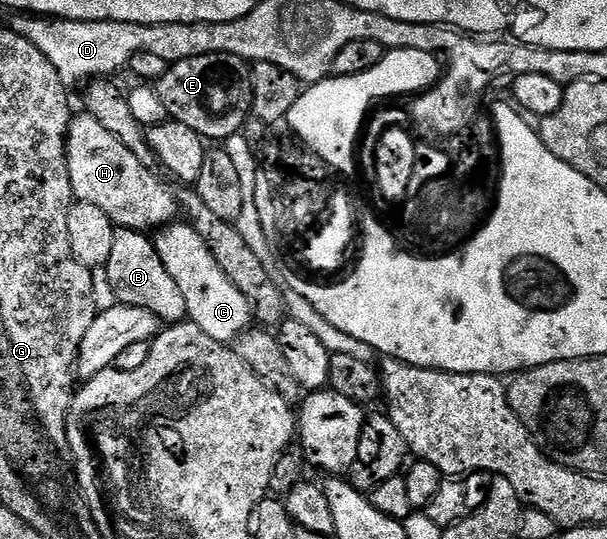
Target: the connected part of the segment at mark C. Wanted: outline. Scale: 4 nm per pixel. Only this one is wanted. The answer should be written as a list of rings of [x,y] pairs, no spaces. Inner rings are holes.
[[[169,224],[159,231],[160,235],[155,235],[156,251],[166,264],[166,272],[174,276],[174,284],[178,284],[182,296],[186,296],[186,308],[188,318],[206,336],[214,336],[214,340],[225,344],[235,343],[236,339],[253,325],[254,315],[252,305],[234,288],[230,282],[230,276],[218,268],[218,260],[206,248],[202,236],[190,224]]]

